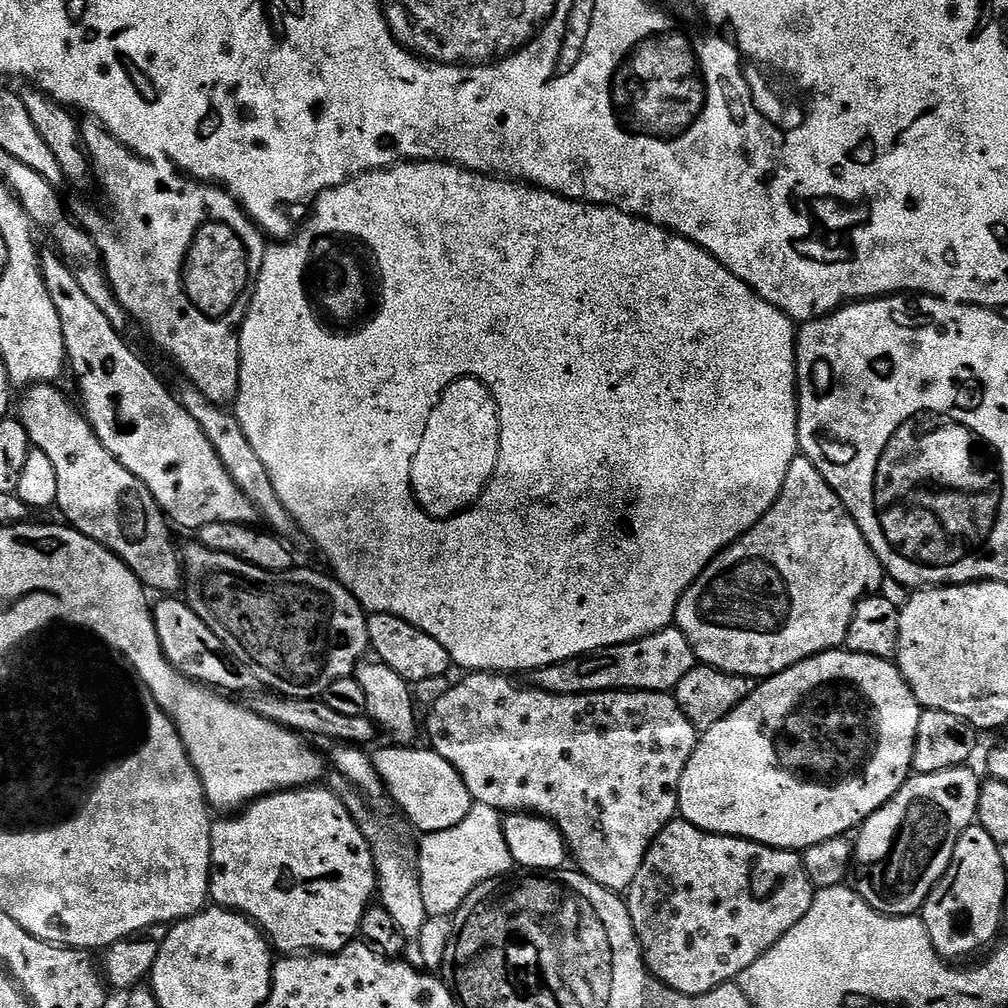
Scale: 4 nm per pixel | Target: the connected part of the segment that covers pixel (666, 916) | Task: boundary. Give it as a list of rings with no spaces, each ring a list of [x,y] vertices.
[[[677,818],[649,846],[634,882],[628,887],[626,903],[648,971],[676,992],[701,996],[735,981],[787,932],[794,930],[806,918],[813,895],[804,857],[799,851],[755,844],[741,836],[704,832],[689,820]]]

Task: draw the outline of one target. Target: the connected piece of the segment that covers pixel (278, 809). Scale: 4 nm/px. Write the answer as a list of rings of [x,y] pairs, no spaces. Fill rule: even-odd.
[[[324,786],[289,788],[286,792],[272,792],[269,796],[252,801],[239,814],[217,819],[212,826],[212,837],[210,838],[212,876],[208,880],[208,895],[211,903],[228,908],[232,912],[240,912],[243,916],[248,917],[257,928],[266,933],[271,947],[280,954],[341,952],[347,944],[353,943],[361,935],[360,923],[378,892],[376,860],[372,856],[372,848],[368,845],[368,839],[364,837],[362,830],[356,825],[356,819],[344,805],[343,799],[339,795],[335,796],[330,789],[320,787]]]

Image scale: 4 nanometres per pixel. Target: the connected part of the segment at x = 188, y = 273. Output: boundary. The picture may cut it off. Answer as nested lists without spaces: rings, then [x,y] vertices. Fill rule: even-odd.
[[[212,222],[196,232],[188,244],[184,260],[180,262],[179,276],[182,296],[190,298],[194,306],[200,308],[200,316],[210,320],[230,316],[234,308],[240,306],[244,294],[256,289],[257,282],[257,274],[252,272],[252,253],[248,241],[228,222]]]

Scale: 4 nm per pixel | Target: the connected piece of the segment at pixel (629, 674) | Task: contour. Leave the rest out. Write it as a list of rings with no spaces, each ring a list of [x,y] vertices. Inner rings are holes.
[[[669,626],[660,632],[655,632],[649,636],[643,636],[641,640],[631,640],[628,644],[619,644],[618,646],[610,646],[609,648],[599,648],[593,652],[587,652],[581,656],[575,656],[569,660],[562,662],[554,662],[545,668],[537,668],[535,672],[531,673],[530,684],[531,687],[541,691],[549,692],[550,694],[558,694],[559,696],[581,696],[587,692],[666,692],[671,693],[678,686],[678,682],[682,682],[682,678],[686,678],[686,674],[690,674],[692,668],[697,667],[698,661],[694,650],[690,646],[690,642],[686,638],[686,634],[682,634],[680,629],[675,626]]]

